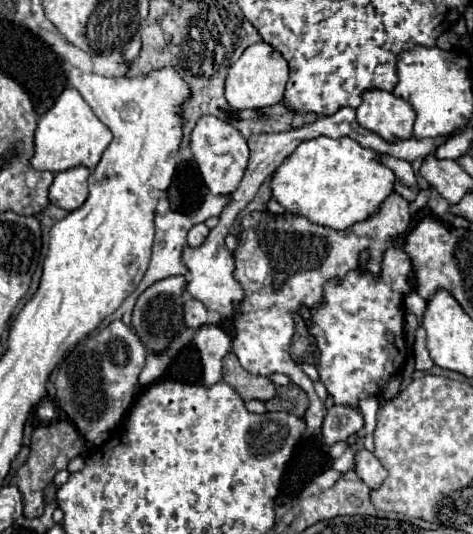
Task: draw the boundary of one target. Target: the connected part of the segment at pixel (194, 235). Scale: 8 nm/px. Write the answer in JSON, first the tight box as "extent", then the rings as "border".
{"extent":[187,224,209,248],"border":[[[195,224],[195,226],[189,230],[189,234],[187,234],[187,244],[195,248],[197,244],[203,244],[203,240],[205,240],[207,234],[209,234],[209,228],[207,228],[205,224]]]}

